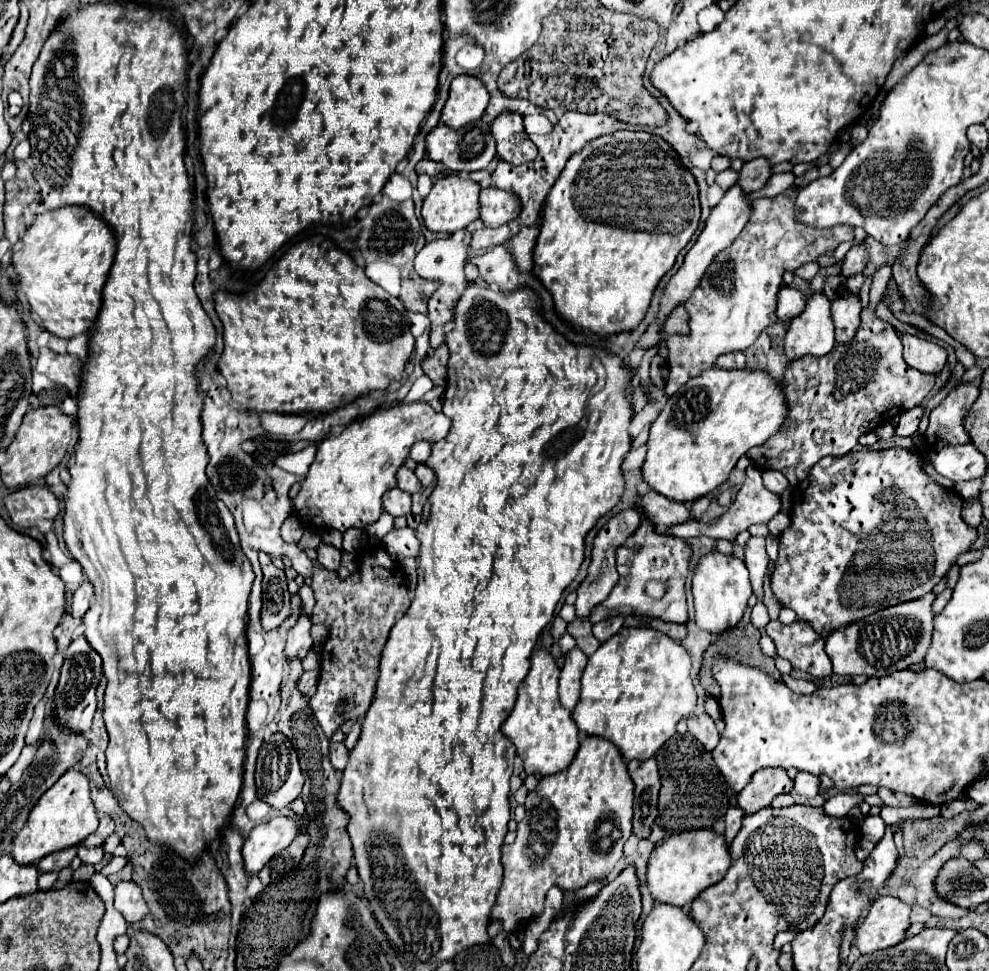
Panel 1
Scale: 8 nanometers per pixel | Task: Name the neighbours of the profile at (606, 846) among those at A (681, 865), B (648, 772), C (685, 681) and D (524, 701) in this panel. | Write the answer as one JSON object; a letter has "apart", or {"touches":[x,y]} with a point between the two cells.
{"A":"apart","B":{"touches":[633,794]},"C":{"touches":[610,742]},"D":{"touches":[569,764]}}

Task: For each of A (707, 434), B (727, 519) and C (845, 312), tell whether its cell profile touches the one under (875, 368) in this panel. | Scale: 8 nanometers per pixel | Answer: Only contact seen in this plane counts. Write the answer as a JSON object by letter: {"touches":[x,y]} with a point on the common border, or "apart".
{"A":{"touches":[780,425]},"B":{"touches":[757,467]},"C":{"touches":[855,332]}}

